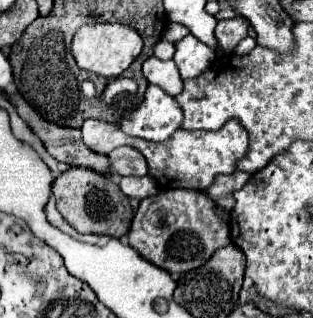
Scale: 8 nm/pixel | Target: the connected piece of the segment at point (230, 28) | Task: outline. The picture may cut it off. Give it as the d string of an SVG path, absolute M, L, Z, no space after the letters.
M235 16L226 20L219 20L215 28L215 36L219 40L219 46L227 52L231 52L245 36L247 36L249 22L243 16Z

